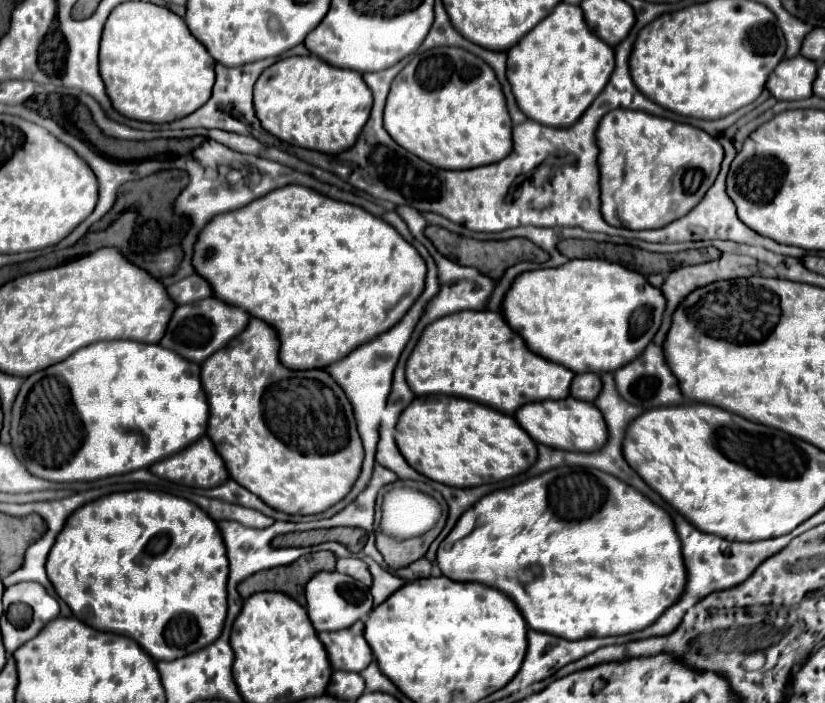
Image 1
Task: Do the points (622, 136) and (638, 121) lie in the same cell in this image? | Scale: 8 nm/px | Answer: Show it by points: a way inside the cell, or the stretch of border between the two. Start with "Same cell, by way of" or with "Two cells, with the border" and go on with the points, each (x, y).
Same cell, by way of (630, 128)

